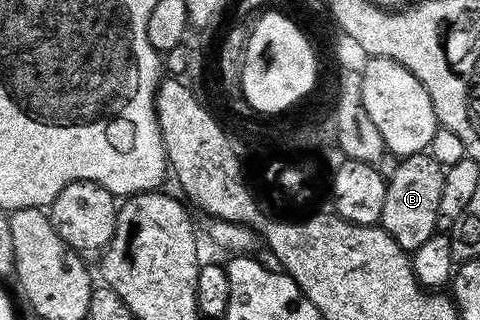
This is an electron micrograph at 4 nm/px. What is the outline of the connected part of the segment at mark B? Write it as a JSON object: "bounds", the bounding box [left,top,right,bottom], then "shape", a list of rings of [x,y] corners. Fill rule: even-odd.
{"bounds":[380,151,444,254],"shape":[[[429,151],[401,157],[396,166],[396,171],[388,177],[380,226],[408,254],[414,253],[418,247],[423,246],[424,242],[427,242],[439,231],[438,211],[440,210],[440,193],[443,190],[444,166],[440,162],[436,162],[436,158],[432,158]]]}

